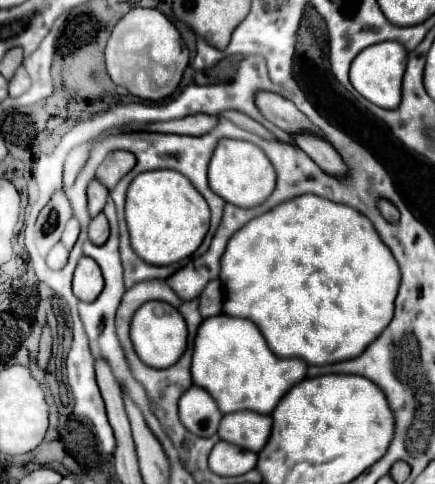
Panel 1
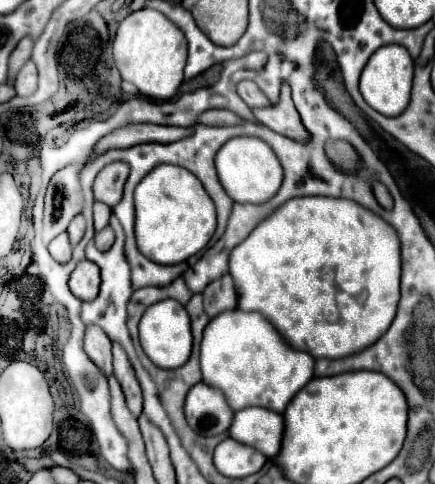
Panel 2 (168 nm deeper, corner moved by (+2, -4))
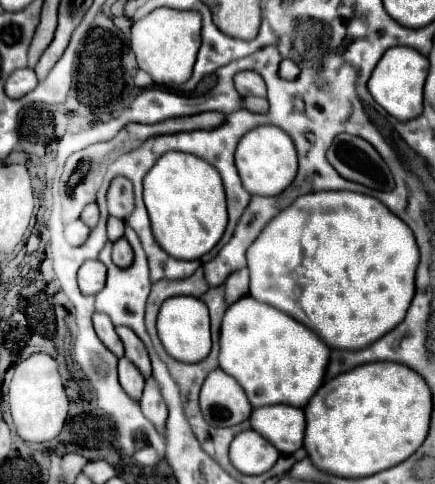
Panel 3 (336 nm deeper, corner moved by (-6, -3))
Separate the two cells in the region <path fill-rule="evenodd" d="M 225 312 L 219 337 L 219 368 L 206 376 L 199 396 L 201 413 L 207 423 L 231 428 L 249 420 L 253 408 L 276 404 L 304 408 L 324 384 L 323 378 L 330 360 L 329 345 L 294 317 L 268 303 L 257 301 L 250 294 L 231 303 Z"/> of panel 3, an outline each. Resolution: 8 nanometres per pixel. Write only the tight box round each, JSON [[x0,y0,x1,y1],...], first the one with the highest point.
[[219,294,330,408],[199,368,253,428]]

